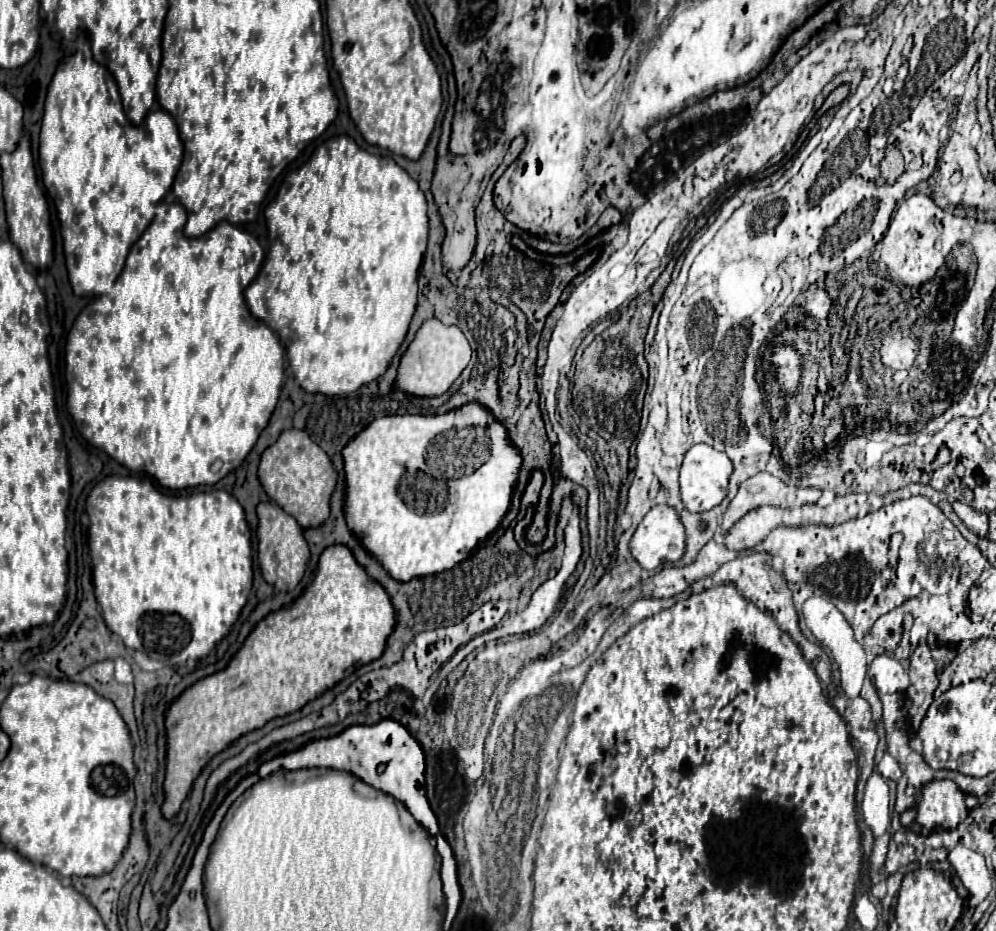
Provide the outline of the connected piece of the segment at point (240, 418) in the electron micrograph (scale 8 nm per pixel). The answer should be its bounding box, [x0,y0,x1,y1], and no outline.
[66,202,284,490]

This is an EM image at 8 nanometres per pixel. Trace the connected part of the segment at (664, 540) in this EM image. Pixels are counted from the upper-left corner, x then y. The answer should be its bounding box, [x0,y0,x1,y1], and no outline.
[630,504,686,570]

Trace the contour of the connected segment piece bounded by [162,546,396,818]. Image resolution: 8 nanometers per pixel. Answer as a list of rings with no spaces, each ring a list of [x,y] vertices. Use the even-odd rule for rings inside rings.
[[[326,548],[320,556],[312,584],[298,600],[290,608],[282,608],[258,622],[226,670],[198,680],[188,690],[184,690],[178,700],[172,702],[170,710],[166,712],[168,762],[164,782],[166,802],[162,806],[164,816],[172,818],[178,814],[182,802],[192,790],[196,776],[212,760],[212,756],[226,750],[226,746],[234,744],[244,734],[262,728],[274,716],[288,716],[290,712],[304,708],[308,702],[322,696],[328,688],[336,686],[342,678],[350,676],[354,668],[378,660],[386,648],[390,632],[394,632],[394,624],[396,612],[388,592],[382,588],[382,584],[370,580],[366,568],[354,560],[350,548]]]

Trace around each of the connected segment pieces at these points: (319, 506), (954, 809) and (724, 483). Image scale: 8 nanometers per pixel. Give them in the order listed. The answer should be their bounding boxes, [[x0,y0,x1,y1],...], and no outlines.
[[258,428,338,528],[916,780,968,830],[680,444,734,512]]

